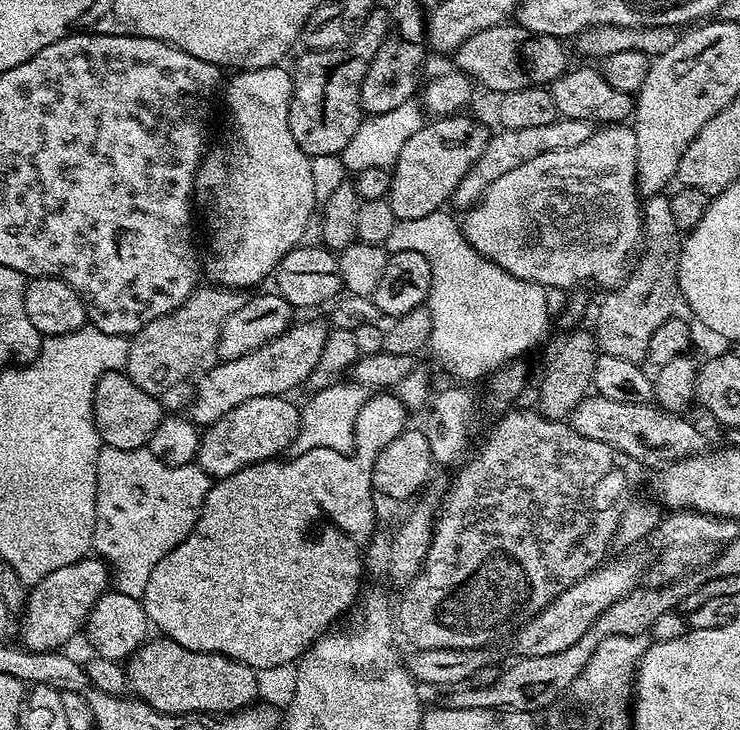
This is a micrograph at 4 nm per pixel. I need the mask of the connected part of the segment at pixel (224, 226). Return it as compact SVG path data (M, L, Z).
M273 66L270 68L250 68L240 70L235 73L232 81L225 83L222 88L222 100L228 107L228 133L224 136L221 144L216 144L207 149L206 155L200 161L200 167L196 170L196 183L194 185L194 200L197 205L204 207L204 220L208 223L208 228L212 231L212 237L208 240L208 268L206 264L206 276L208 272L209 281L217 285L233 290L245 290L252 288L255 284L260 284L264 279L271 277L276 268L280 265L280 260L292 248L301 243L304 231L308 228L308 223L313 223L314 213L318 205L314 198L314 178L310 175L311 159L304 153L302 146L294 142L294 134L290 134L290 122L288 121L288 107L292 101L292 72L284 69L284 66Z

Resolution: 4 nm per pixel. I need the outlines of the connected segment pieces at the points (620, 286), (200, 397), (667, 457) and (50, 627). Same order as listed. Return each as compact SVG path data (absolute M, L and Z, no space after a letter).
M667 195L647 197L642 204L642 247L631 265L630 271L604 296L600 304L600 313L596 316L596 328L594 335L596 347L600 352L614 354L618 358L626 358L637 362L643 361L648 355L650 338L654 338L654 330L662 326L662 322L673 319L678 304L678 289L680 278L678 269L680 267L680 250L682 247L682 231L674 222L670 214L670 200Z
M308 320L305 324L290 326L278 338L266 342L258 350L250 354L242 354L242 358L220 360L196 384L196 397L192 400L190 419L197 426L207 426L218 422L234 406L242 406L242 402L250 402L250 398L263 396L287 397L300 383L307 381L312 371L322 358L322 350L328 341L329 325L320 320Z
M589 394L572 411L570 423L574 431L582 434L582 438L606 442L622 450L622 454L630 454L630 458L634 458L642 466L667 466L673 460L697 455L706 444L703 433L696 429L695 423L691 419L683 420L682 417L684 416L665 411L651 403L614 402L614 398Z
M85 558L74 562L70 566L62 566L62 570L54 570L54 574L46 574L38 583L31 585L28 600L22 609L24 621L20 624L19 643L30 652L55 652L63 649L67 640L76 636L76 631L83 629L88 623L88 616L98 598L104 595L110 584L110 569L103 559Z

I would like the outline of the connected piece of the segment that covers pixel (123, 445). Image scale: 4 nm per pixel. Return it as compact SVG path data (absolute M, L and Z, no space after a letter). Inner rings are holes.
M121 369L106 371L95 384L92 399L92 420L101 441L110 448L132 450L145 447L164 417L157 397L135 386Z

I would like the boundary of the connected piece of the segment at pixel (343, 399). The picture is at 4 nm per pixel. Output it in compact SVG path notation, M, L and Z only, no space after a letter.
M339 380L328 387L317 389L301 405L299 432L285 455L300 457L312 449L332 449L344 455L351 455L356 446L356 422L358 414L370 399L370 390L355 380Z

